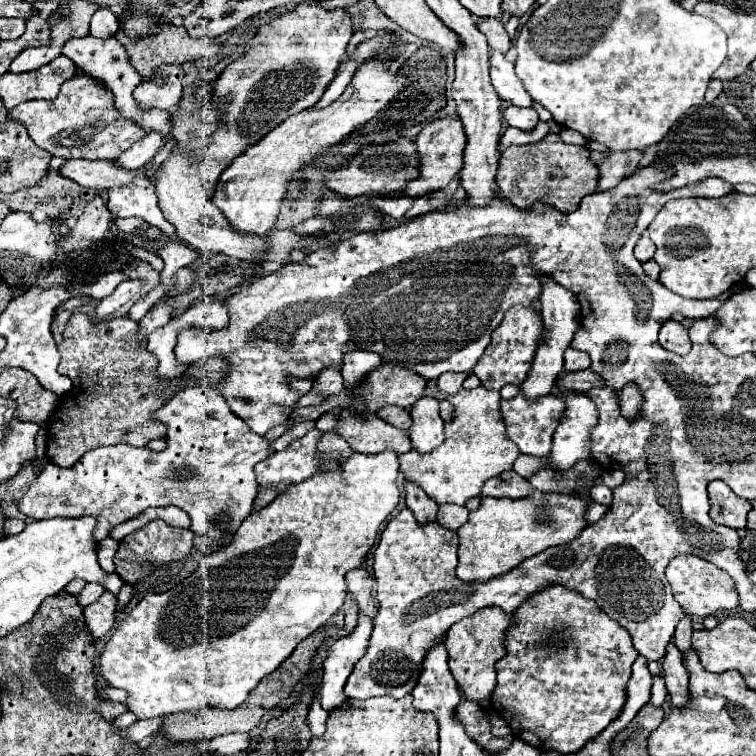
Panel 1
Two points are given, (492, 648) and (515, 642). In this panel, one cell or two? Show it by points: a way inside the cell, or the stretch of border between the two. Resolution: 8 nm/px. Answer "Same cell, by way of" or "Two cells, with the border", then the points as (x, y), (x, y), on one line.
Two cells, with the border (513, 614), (514, 623), (510, 626), (505, 641), (506, 655), (500, 658), (495, 665), (497, 684), (491, 697), (492, 703)

